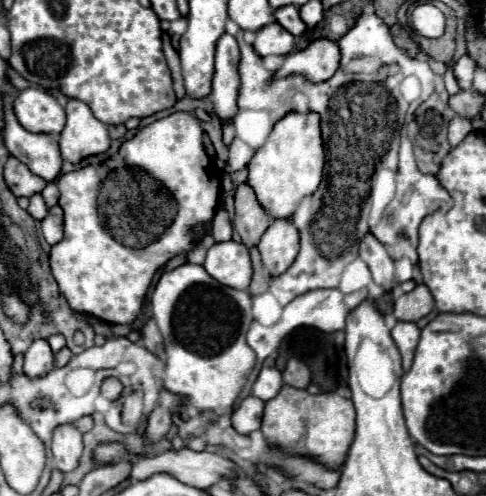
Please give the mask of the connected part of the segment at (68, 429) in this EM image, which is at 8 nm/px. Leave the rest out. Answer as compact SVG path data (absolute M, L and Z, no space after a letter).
M62 425L54 431L52 453L54 463L62 473L70 473L78 467L82 451L84 451L82 433L74 425Z

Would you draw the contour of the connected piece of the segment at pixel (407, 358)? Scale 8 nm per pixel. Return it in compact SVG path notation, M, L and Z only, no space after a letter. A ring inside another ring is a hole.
M398 321L396 327L392 329L392 339L402 353L404 371L408 371L408 365L412 365L412 353L416 351L416 345L420 341L420 329L416 327L416 323Z

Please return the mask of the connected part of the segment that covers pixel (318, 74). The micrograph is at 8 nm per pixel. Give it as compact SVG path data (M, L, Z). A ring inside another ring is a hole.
M318 39L310 43L310 47L296 51L286 57L286 61L276 69L276 79L288 77L288 75L304 75L310 83L322 83L328 81L340 61L340 51L334 41Z

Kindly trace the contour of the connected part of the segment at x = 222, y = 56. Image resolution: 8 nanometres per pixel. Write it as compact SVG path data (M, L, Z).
M224 33L216 43L216 71L212 85L212 101L214 111L220 119L232 119L238 111L238 43L230 33Z

